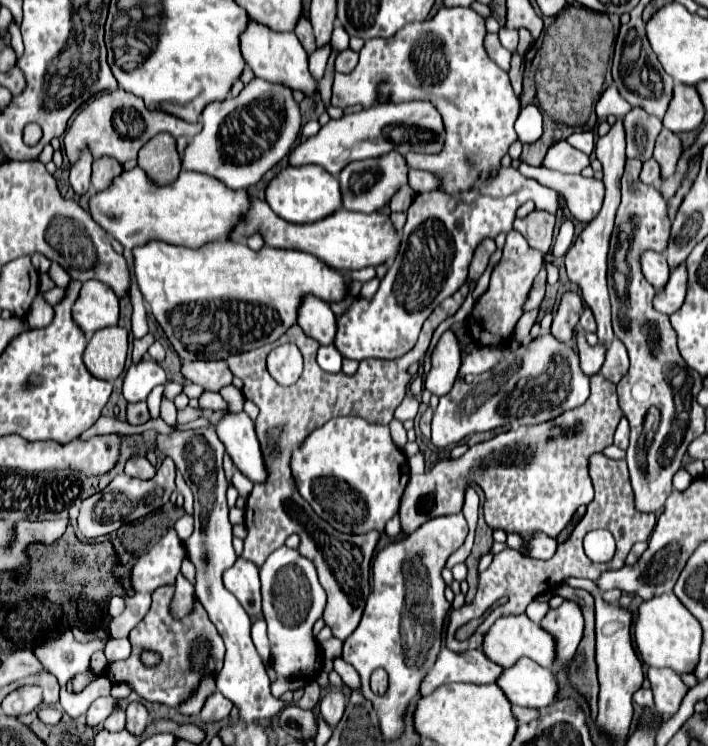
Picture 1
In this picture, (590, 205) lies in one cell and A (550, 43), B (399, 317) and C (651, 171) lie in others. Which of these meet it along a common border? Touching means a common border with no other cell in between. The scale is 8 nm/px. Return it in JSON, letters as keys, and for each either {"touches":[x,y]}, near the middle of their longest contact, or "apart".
{"A":{"touches":[531,164]},"B":{"touches":[537,181]},"C":"apart"}

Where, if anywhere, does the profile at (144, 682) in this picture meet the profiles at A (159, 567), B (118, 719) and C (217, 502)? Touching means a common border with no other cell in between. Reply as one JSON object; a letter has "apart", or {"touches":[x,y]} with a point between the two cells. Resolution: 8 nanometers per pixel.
{"A":{"touches":[161,586]},"B":"apart","C":{"touches":[218,632]}}

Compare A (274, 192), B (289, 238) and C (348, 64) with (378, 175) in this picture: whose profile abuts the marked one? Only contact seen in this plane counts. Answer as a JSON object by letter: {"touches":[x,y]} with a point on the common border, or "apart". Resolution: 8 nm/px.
{"A":{"touches":[341,190]},"B":{"touches":[360,211]},"C":"apart"}

